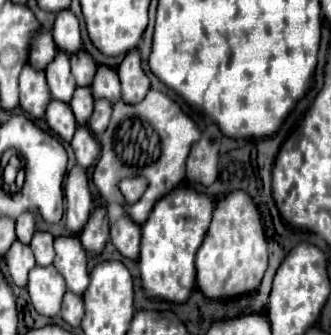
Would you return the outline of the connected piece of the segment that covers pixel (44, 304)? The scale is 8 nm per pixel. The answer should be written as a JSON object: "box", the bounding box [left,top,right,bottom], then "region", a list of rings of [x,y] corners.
{"box":[28,266,66,316],"region":[[[36,266],[30,270],[28,278],[28,294],[32,300],[32,306],[42,316],[56,316],[60,314],[62,296],[66,292],[66,282],[62,280],[62,274],[54,266]]]}

